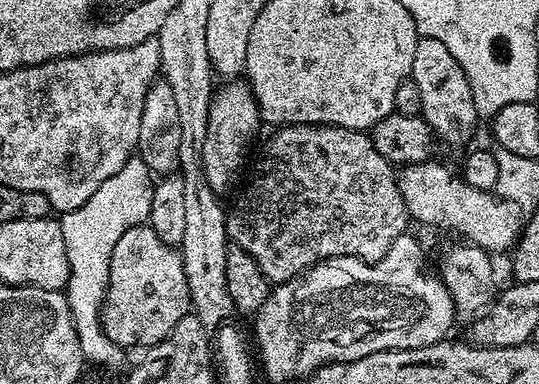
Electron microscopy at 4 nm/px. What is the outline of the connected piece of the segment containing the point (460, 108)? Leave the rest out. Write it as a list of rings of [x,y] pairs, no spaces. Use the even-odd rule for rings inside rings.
[[[420,37],[413,59],[410,80],[417,83],[421,91],[421,116],[431,124],[432,130],[440,142],[467,141],[475,133],[475,120],[480,120],[480,110],[475,107],[475,93],[469,91],[469,79],[461,71],[461,63],[453,59],[449,47],[437,39]]]

